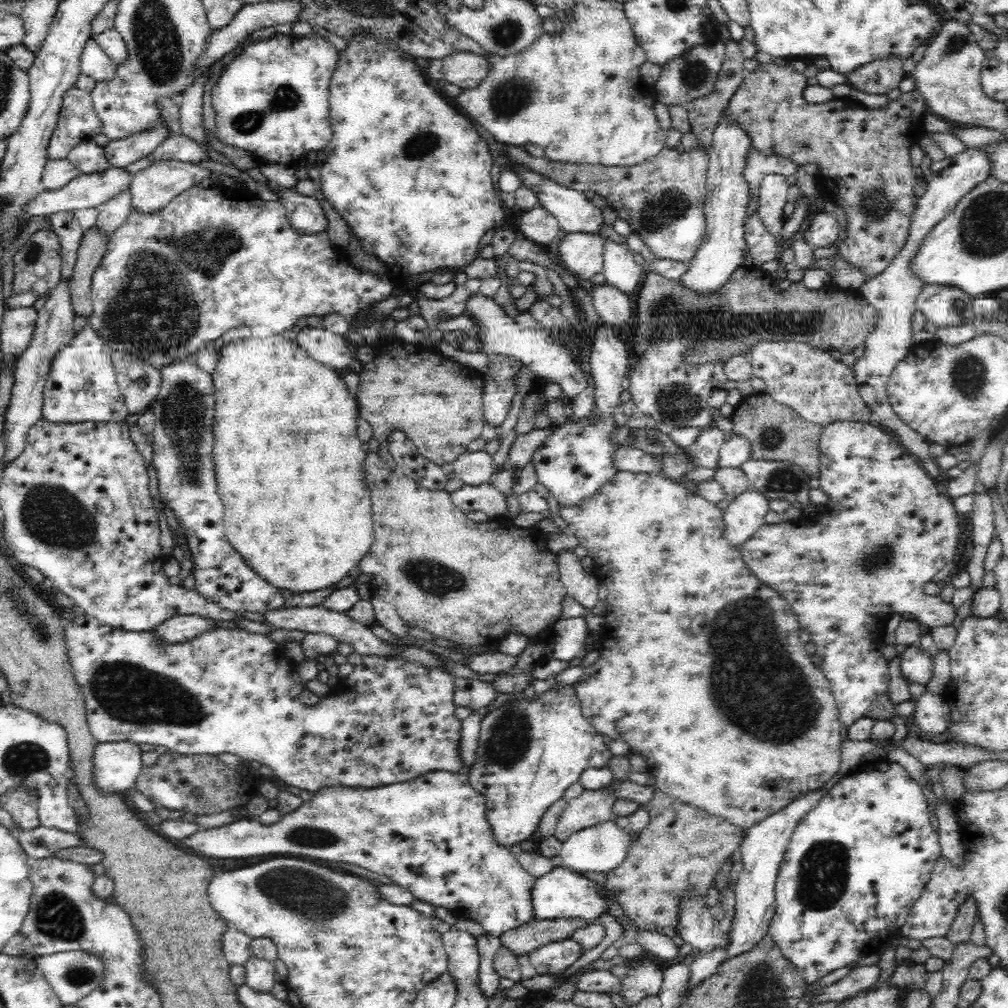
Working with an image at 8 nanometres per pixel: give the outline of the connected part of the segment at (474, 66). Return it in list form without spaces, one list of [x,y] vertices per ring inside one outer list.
[[[454,53],[443,58],[443,79],[462,90],[478,86],[491,66],[486,57],[471,53]]]

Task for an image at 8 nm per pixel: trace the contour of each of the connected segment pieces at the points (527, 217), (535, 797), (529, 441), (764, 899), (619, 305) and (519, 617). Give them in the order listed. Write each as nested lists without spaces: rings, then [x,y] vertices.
[[[540,206],[525,212],[517,222],[517,227],[519,236],[536,245],[549,244],[561,231],[556,218]]]
[[[573,686],[560,687],[560,692],[542,694],[532,702],[512,702],[483,718],[479,735],[480,746],[476,752],[478,760],[466,773],[474,790],[485,796],[488,823],[496,842],[509,848],[530,837],[538,829],[548,806],[562,797],[566,788],[578,782],[584,770],[608,767],[613,755],[608,751],[604,738],[582,715]]]
[[[553,426],[543,429],[532,429],[526,434],[516,434],[508,451],[506,461],[516,470],[523,469],[528,463],[534,448],[538,448],[544,438],[552,432]]]
[[[824,786],[814,788],[798,798],[794,798],[780,808],[776,814],[770,814],[760,823],[745,830],[745,836],[741,842],[742,872],[739,874],[736,884],[732,887],[735,898],[735,915],[731,922],[729,943],[723,949],[714,949],[712,952],[700,954],[694,953],[690,960],[690,980],[688,989],[694,988],[698,982],[702,982],[716,972],[718,966],[733,956],[752,950],[762,937],[769,934],[771,918],[775,913],[775,886],[776,879],[784,860],[790,837],[794,834],[796,826],[804,820],[815,806],[827,795],[828,789]]]
[[[610,283],[594,285],[591,291],[593,305],[604,325],[617,329],[626,326],[630,318],[630,298],[618,289],[614,289]]]
[[[369,451],[365,458],[364,468],[368,491],[370,491],[370,510],[372,511],[372,525],[374,525],[374,540],[370,550],[368,550],[368,554],[364,554],[357,567],[362,574],[371,576],[369,584],[372,592],[384,602],[394,605],[399,617],[406,625],[411,624],[411,626],[422,628],[422,630],[427,630],[434,636],[452,640],[452,642],[461,644],[461,646],[485,646],[485,648],[489,649],[489,647],[492,647],[499,641],[498,636],[504,634],[504,632],[512,632],[514,629],[514,632],[521,632],[530,638],[534,634],[546,630],[548,626],[560,619],[560,610],[562,610],[560,602],[562,602],[562,598],[567,592],[559,577],[559,567],[552,561],[553,552],[548,549],[547,533],[543,533],[536,526],[518,527],[507,516],[488,520],[484,523],[475,523],[468,519],[464,511],[454,506],[450,493],[444,490],[434,491],[423,488],[420,484],[407,478],[400,469],[391,469],[379,453]]]

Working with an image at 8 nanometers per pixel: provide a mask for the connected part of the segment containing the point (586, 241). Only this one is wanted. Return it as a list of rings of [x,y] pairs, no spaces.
[[[566,233],[558,243],[558,258],[564,269],[581,280],[603,273],[605,240],[596,233]]]

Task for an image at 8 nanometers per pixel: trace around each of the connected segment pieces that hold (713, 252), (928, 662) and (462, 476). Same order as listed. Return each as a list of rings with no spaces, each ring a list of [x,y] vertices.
[[[724,119],[716,125],[711,151],[709,152],[709,167],[707,170],[707,197],[704,206],[706,217],[706,236],[696,256],[689,264],[688,274],[680,280],[682,283],[704,296],[718,291],[726,280],[743,266],[744,253],[747,250],[744,240],[745,212],[749,206],[748,185],[744,181],[744,158],[750,148],[750,137],[740,129],[740,125]]]
[[[919,643],[906,646],[900,657],[902,676],[904,676],[908,684],[926,685],[930,682],[934,658],[924,649],[920,649]]]
[[[486,451],[462,453],[453,462],[453,471],[456,478],[467,486],[481,486],[490,483],[495,466],[492,463],[492,455]]]

